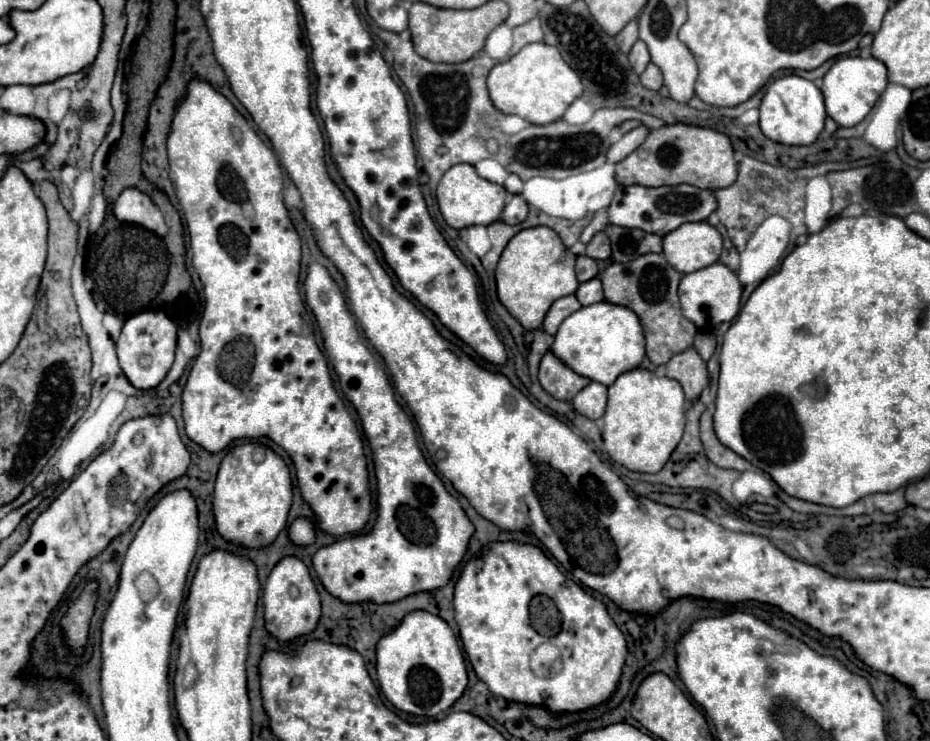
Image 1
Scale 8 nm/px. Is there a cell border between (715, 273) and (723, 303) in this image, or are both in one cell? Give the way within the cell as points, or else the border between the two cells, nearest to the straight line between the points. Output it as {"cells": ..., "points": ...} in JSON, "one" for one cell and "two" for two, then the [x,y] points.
{"cells":"one","points":[[715,300]]}

